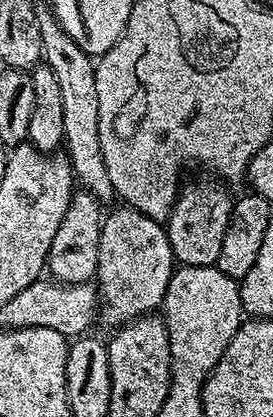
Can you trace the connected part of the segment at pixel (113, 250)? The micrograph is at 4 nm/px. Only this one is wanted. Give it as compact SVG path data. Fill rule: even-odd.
M119 207L103 218L98 243L98 267L94 278L102 317L119 327L145 315L152 315L164 304L166 287L174 272L174 258L168 230L142 211Z

